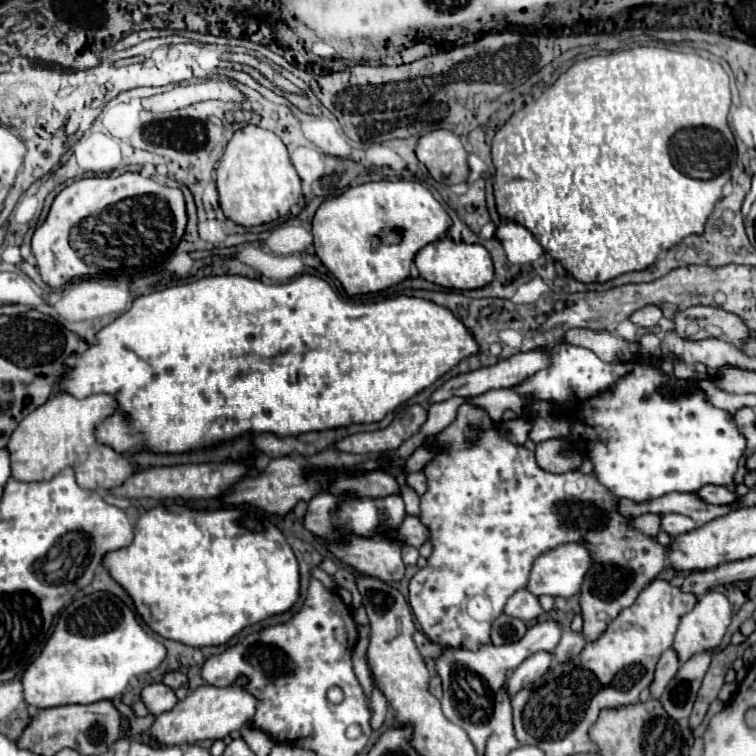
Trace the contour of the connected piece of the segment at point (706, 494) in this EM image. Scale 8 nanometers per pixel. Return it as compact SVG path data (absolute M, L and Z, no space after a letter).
M705 485L705 487L701 487L699 497L703 501L707 501L707 503L713 503L713 505L733 505L733 501L741 499L731 487L721 489L721 485Z

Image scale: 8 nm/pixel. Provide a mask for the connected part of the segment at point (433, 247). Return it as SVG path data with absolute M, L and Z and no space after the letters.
M443 237L435 243L425 245L415 255L415 265L423 279L437 283L441 287L447 287L447 289L479 289L491 283L493 279L493 263L491 263L489 251L483 245L455 243L449 237Z

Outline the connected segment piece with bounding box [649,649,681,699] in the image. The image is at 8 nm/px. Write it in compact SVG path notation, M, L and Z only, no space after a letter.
M667 649L667 651L661 655L659 663L657 663L655 679L653 679L651 687L649 687L651 699L659 699L659 697L661 697L663 689L665 689L667 683L675 677L675 673L679 671L679 667L681 667L681 665L679 665L679 659L677 659L675 651L673 651L673 649Z

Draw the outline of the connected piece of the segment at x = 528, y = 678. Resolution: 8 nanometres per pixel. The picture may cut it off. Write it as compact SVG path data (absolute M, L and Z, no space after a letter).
M535 653L533 657L527 657L515 671L513 675L507 679L507 689L509 689L509 695L515 695L519 689L523 689L525 685L537 681L539 677L543 677L547 673L547 669L551 667L553 663L553 653Z

